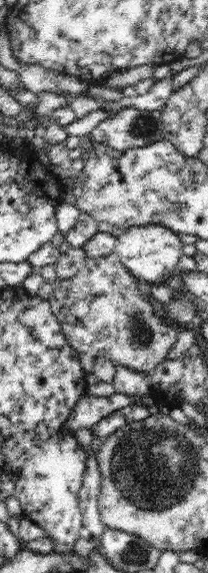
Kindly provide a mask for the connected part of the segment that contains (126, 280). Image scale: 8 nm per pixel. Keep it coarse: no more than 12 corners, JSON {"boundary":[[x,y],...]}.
{"boundary":[[116,252],[48,301],[82,371],[101,354],[150,372],[181,328]]}

